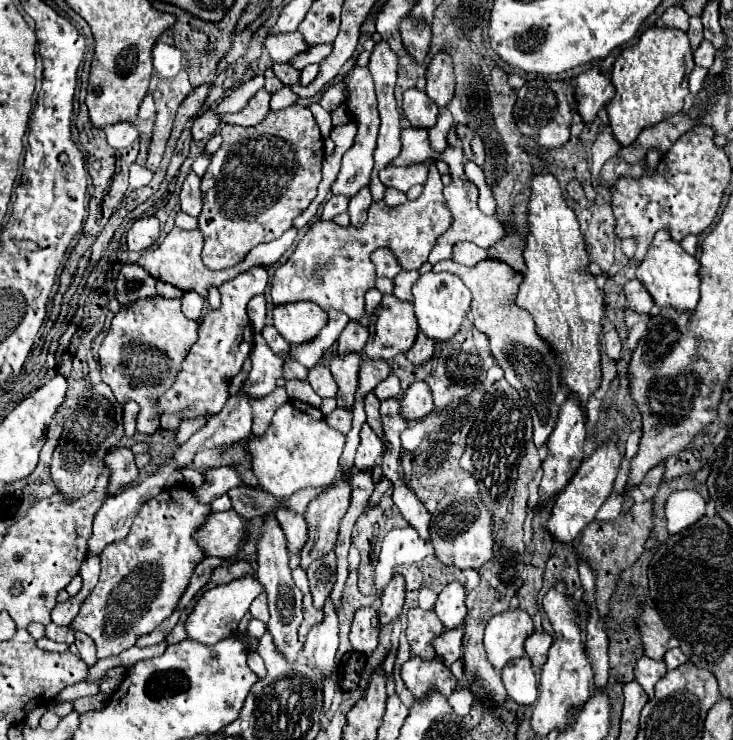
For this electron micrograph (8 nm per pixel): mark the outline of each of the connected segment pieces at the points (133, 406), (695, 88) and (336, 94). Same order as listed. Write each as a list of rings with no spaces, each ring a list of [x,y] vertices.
[[[136,402],[124,404],[124,432],[126,432],[126,436],[134,436],[138,412],[140,412],[140,406]]]
[[[694,66],[692,74],[690,74],[690,94],[692,96],[696,96],[700,92],[700,84],[704,84],[704,76],[706,76],[706,68]]]
[[[338,82],[338,84],[330,86],[330,88],[322,94],[320,106],[322,106],[322,108],[326,108],[328,112],[332,112],[332,110],[336,110],[344,100],[346,100],[346,96],[344,96],[344,84],[342,84],[342,82]]]

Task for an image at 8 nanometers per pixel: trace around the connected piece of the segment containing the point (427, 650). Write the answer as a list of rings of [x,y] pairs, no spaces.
[[[412,608],[408,610],[408,642],[412,646],[412,656],[434,658],[436,652],[432,648],[432,640],[444,632],[444,624],[438,620],[434,610]]]

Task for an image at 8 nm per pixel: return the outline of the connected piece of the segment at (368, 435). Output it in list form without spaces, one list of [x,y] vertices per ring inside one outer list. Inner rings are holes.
[[[364,424],[362,432],[360,432],[360,446],[358,446],[358,452],[354,458],[356,472],[372,470],[376,466],[378,458],[382,458],[382,454],[384,454],[382,440],[372,432],[372,428],[368,424]]]

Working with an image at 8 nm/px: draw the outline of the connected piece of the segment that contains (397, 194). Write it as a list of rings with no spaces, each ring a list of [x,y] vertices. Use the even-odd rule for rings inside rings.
[[[388,188],[386,196],[384,196],[384,202],[386,202],[388,206],[404,204],[404,202],[406,202],[406,194],[404,194],[404,192],[400,192],[400,190],[396,190],[396,188]]]

